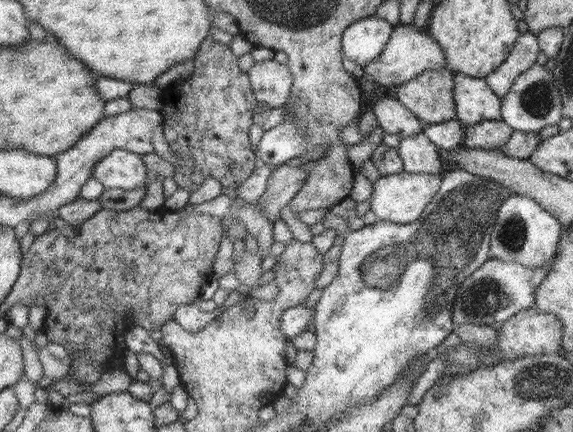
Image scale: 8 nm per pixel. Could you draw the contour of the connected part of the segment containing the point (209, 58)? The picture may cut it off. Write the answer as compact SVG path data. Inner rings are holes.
M209 33L193 59L193 73L174 87L163 90L164 104L167 108L161 111L165 122L165 141L181 161L175 169L173 180L179 189L191 194L209 177L217 179L223 187L236 190L259 165L249 140L249 130L253 125L252 117L257 112L258 100L254 95L249 75L237 64L238 58L229 45L217 42Z

